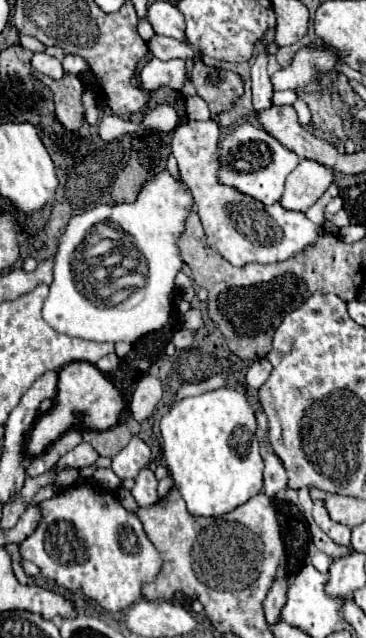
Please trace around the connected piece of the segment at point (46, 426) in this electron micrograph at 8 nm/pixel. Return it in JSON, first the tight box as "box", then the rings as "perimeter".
{"box":[24,362,126,456],"perimeter":[[[72,362],[66,364],[58,372],[58,392],[54,398],[54,406],[40,414],[34,422],[32,432],[28,432],[28,440],[24,444],[28,456],[40,456],[44,450],[48,450],[64,432],[72,428],[112,428],[118,424],[118,418],[122,410],[126,408],[126,402],[120,394],[120,390],[94,366],[88,362]]]}

